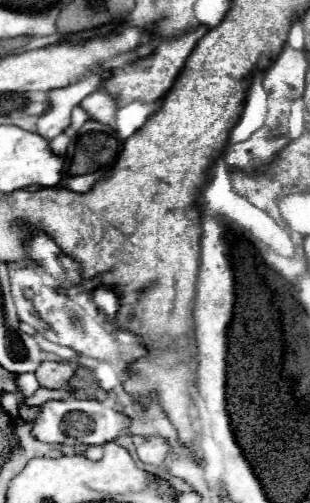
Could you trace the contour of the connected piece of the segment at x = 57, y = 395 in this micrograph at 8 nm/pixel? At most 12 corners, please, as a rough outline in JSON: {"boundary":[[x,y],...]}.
{"boundary":[[39,388],[23,400],[27,406],[43,406],[51,400],[73,396],[73,388]]}

